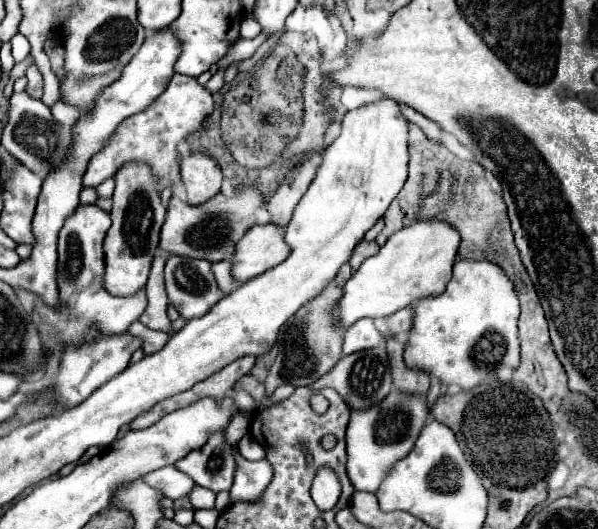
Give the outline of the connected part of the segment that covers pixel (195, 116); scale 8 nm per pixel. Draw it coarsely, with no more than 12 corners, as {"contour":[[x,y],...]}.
{"contour":[[174,75],[92,155],[82,187],[126,161],[180,181],[176,145],[214,109],[194,77]]}

